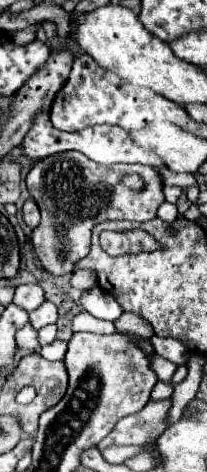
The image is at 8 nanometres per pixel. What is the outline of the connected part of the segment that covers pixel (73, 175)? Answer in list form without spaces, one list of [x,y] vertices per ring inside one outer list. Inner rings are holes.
[[[64,152],[38,160],[28,176],[28,190],[36,200],[42,220],[32,232],[32,244],[44,270],[62,276],[74,270],[74,264],[90,250],[90,232],[98,222],[106,220],[132,220],[148,222],[156,218],[158,206],[164,202],[162,178],[152,166],[144,164],[110,164],[102,166],[92,162],[80,152]],[[138,174],[142,188],[136,192],[122,184],[120,178]]]

